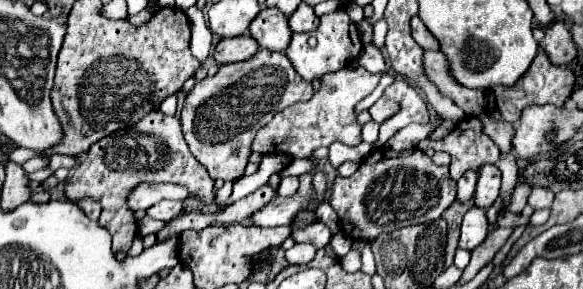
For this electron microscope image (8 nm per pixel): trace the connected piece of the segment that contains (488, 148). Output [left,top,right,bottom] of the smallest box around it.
[418,118,500,180]

